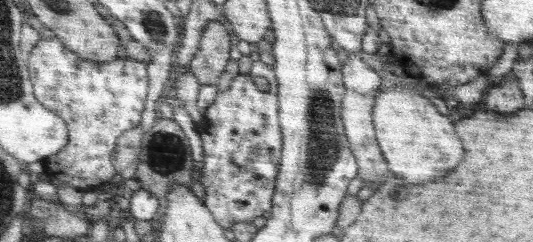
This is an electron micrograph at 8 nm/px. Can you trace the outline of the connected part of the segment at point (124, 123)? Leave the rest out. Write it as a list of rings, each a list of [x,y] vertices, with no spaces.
[[[42,37],[39,42],[41,44],[33,50],[29,60],[37,98],[41,100],[41,104],[45,104],[47,110],[57,112],[57,116],[61,116],[69,128],[68,143],[57,154],[43,159],[43,168],[56,187],[64,182],[82,192],[102,185],[112,188],[110,180],[117,176],[117,164],[113,164],[113,156],[117,156],[117,144],[125,140],[125,132],[133,132],[133,128],[145,124],[143,112],[147,106],[147,90],[151,86],[147,65],[128,57],[117,57],[110,62],[93,64],[73,53],[61,39],[47,40],[47,37]]]

